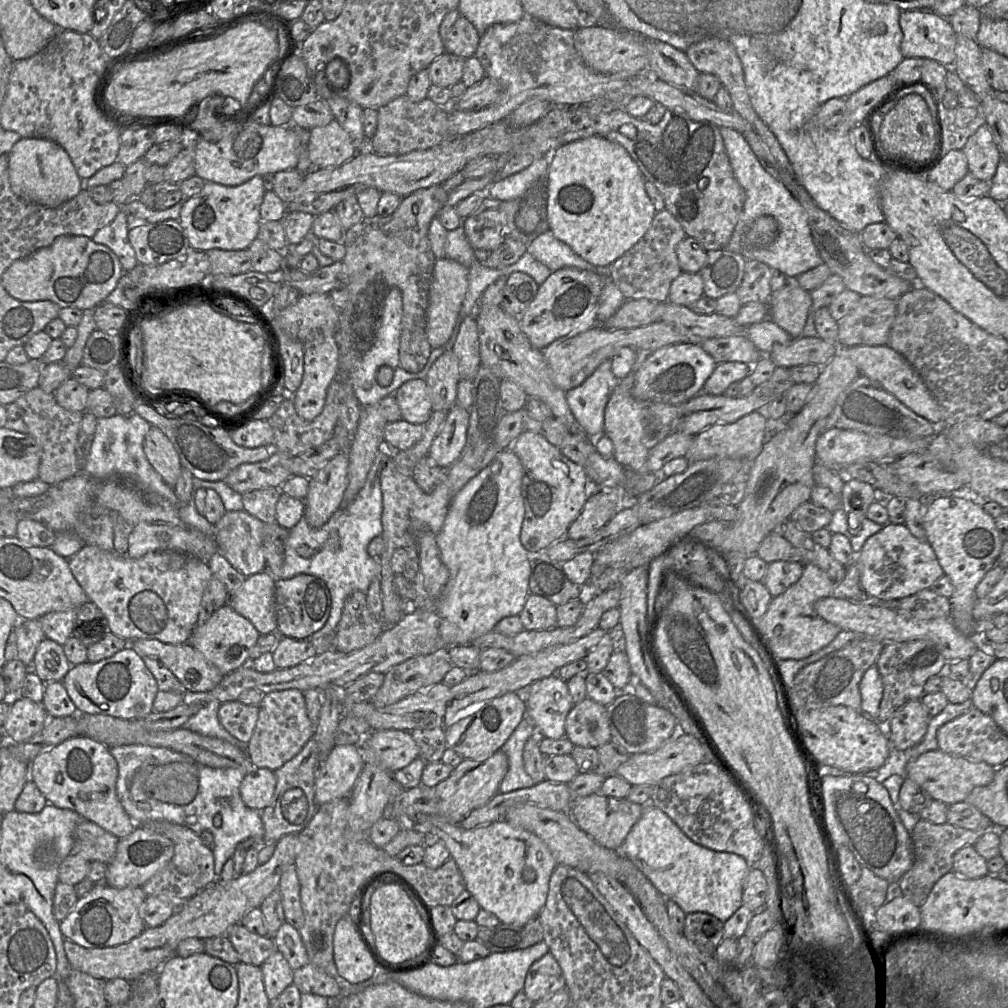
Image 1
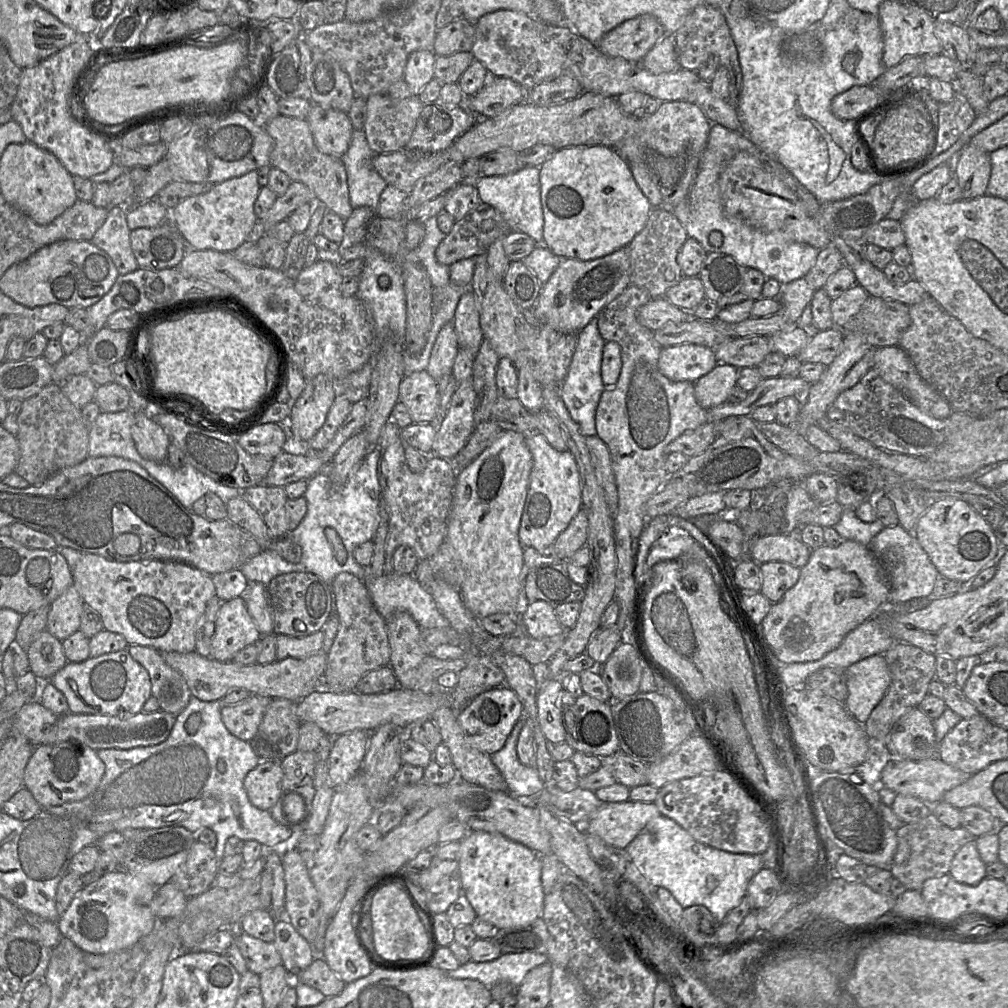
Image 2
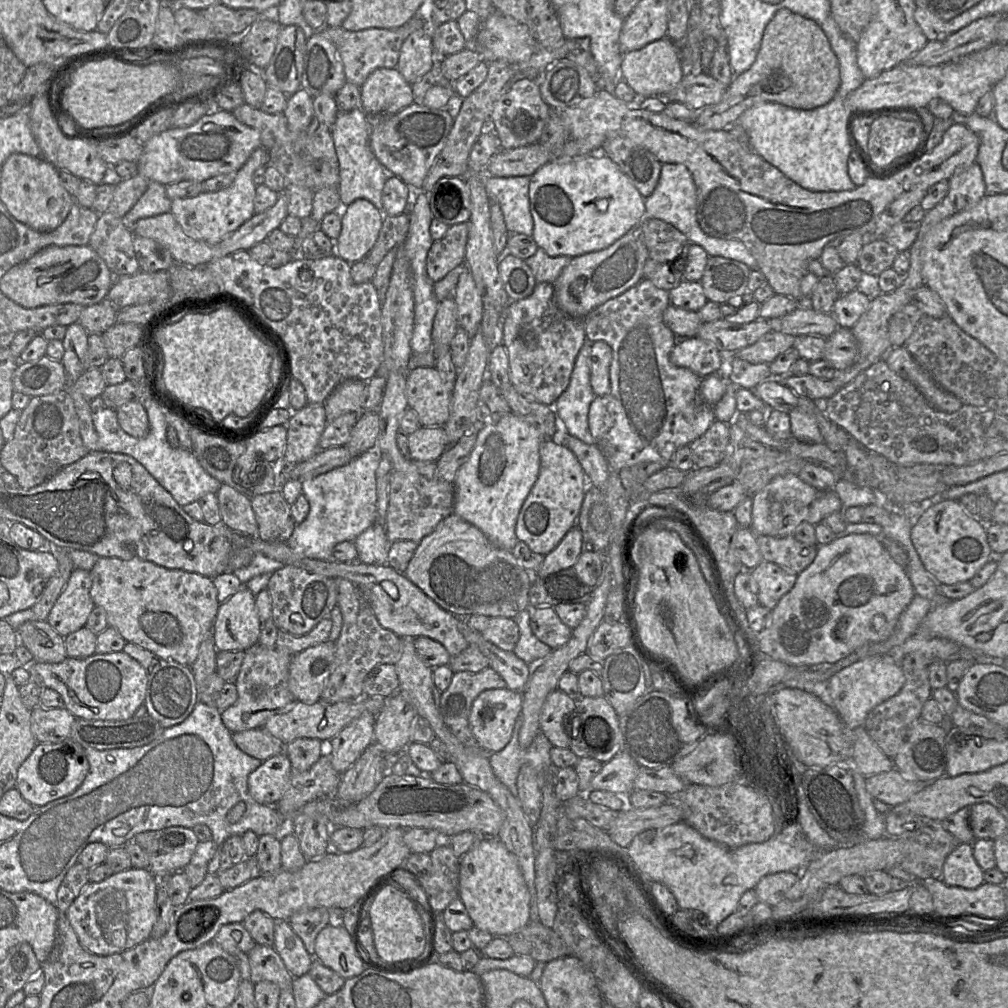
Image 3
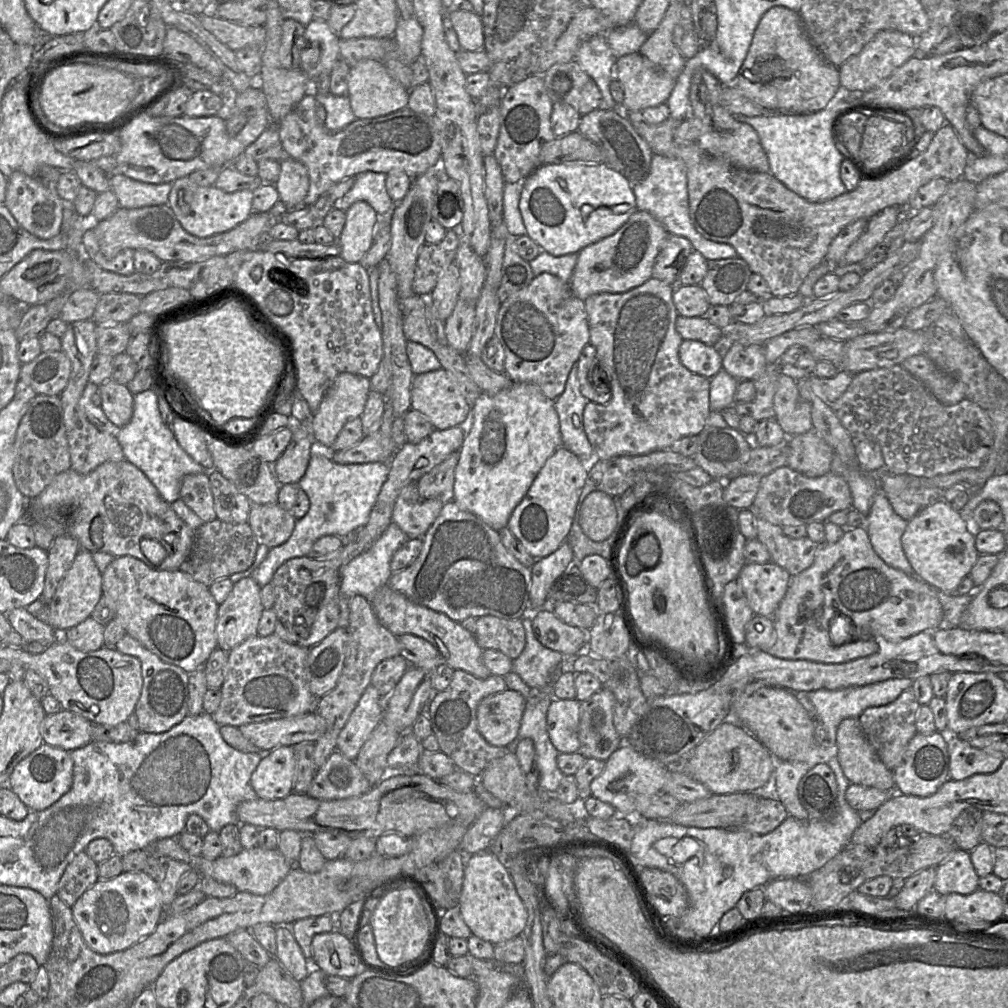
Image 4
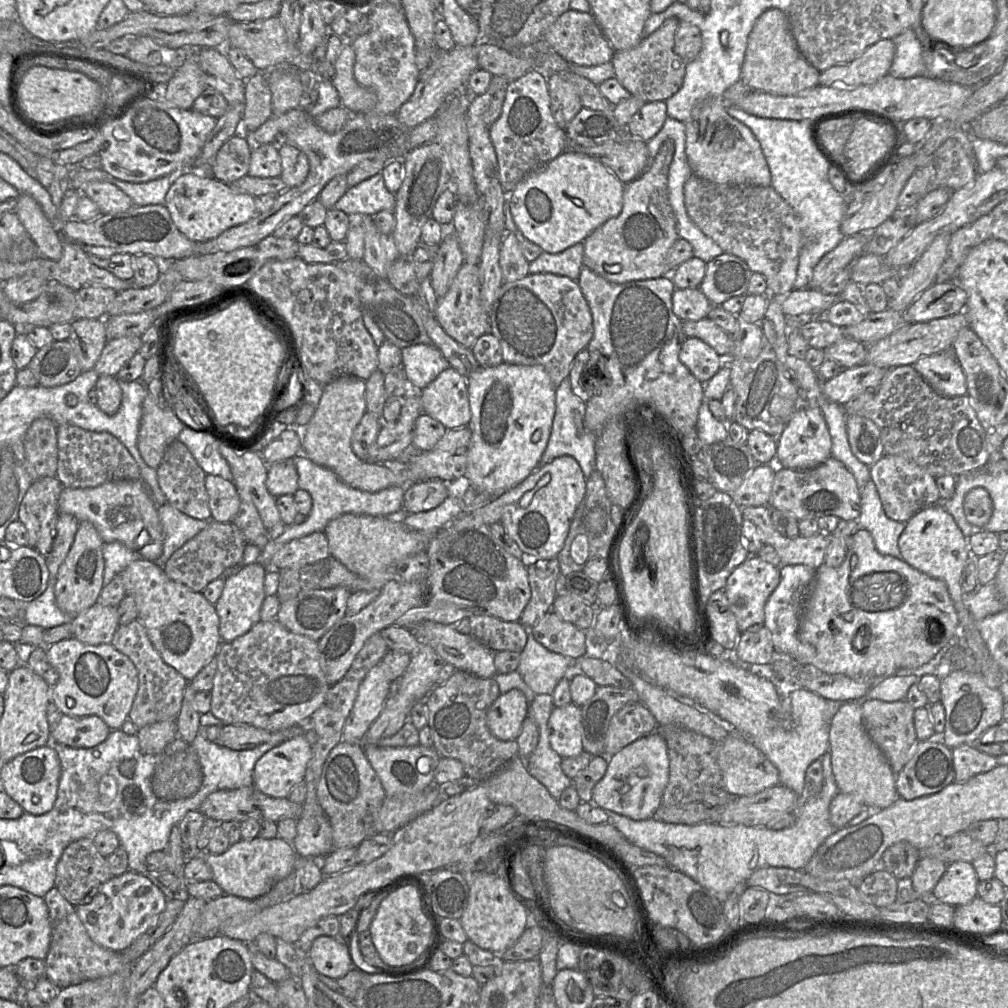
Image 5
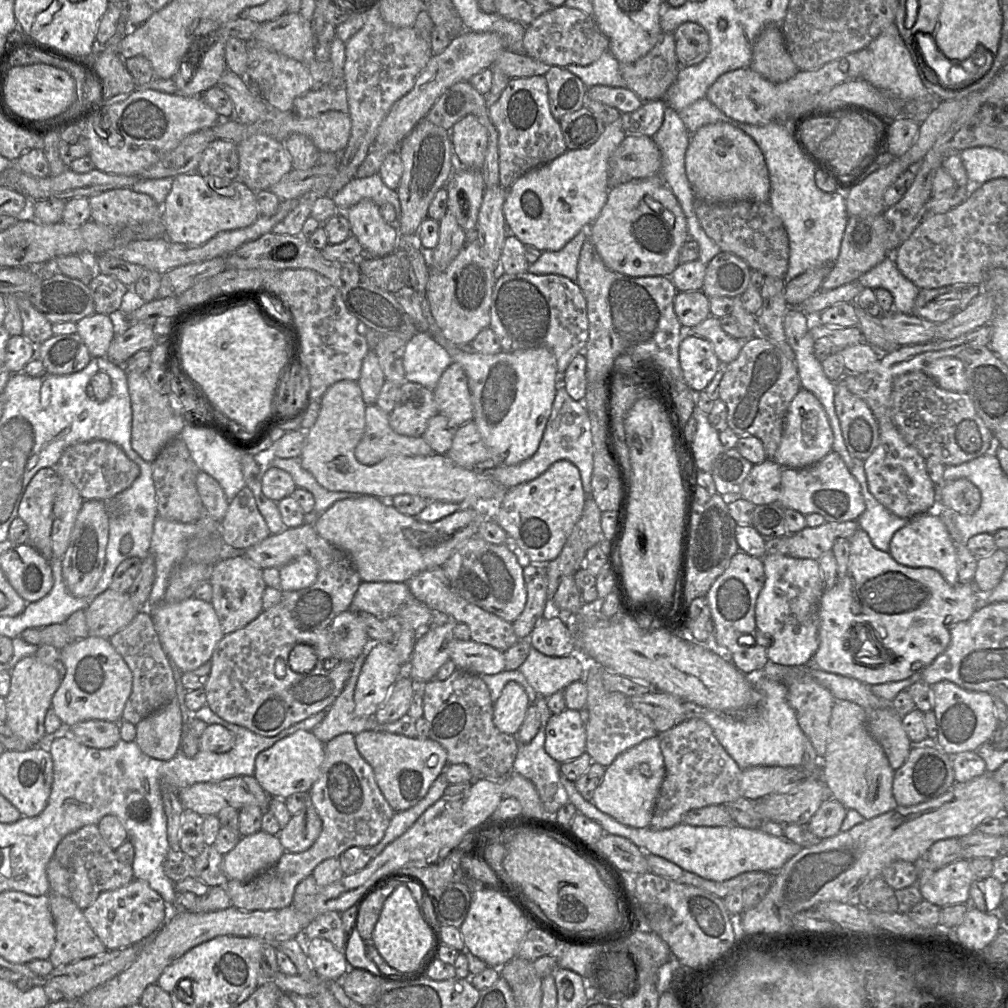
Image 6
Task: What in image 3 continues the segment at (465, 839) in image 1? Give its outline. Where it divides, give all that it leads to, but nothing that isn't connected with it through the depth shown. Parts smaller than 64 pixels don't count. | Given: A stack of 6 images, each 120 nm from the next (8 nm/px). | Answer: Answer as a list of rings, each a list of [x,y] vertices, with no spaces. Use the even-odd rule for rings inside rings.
[[[480,837],[460,858],[458,897],[473,926],[494,937],[507,937],[530,921],[530,893],[518,862],[496,838]]]

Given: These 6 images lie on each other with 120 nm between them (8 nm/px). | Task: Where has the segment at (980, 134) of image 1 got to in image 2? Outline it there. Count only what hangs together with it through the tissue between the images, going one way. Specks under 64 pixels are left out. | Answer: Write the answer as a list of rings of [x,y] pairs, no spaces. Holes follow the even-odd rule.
[[[968,144],[953,163],[953,177],[962,193],[962,200],[970,200],[986,194],[991,175],[989,153]]]

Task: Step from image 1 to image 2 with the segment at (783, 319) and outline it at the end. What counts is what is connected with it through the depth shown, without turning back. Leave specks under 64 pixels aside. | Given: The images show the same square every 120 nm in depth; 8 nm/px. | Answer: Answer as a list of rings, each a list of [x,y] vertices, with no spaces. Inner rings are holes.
[[[804,277],[782,285],[778,297],[780,311],[791,321],[797,322],[801,317],[804,308],[810,305],[815,290],[807,283]]]

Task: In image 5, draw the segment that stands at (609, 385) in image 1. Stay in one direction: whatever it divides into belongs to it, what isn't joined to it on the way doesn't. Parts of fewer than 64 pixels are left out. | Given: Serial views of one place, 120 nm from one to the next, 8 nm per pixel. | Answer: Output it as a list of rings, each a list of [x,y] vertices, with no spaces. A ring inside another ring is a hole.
[[[565,378],[556,389],[555,415],[551,434],[546,449],[535,470],[539,470],[557,457],[569,455],[579,463],[586,479],[591,475],[595,469],[596,435],[585,426],[585,411],[586,403],[573,393],[569,378]]]

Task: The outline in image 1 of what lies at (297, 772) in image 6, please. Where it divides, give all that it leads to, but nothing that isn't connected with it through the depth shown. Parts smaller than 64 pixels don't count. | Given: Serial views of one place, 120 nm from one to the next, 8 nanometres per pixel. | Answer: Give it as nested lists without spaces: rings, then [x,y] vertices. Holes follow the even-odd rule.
[[[253,768],[240,784],[244,804],[255,811],[263,811],[270,805],[276,787],[274,771],[268,768]]]

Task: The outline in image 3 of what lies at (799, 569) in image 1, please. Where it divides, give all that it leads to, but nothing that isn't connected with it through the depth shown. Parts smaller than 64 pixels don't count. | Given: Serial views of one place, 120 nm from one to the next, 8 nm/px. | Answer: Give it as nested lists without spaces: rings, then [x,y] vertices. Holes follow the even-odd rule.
[[[767,561],[758,564],[751,574],[758,585],[758,603],[770,610],[793,588],[798,575]]]

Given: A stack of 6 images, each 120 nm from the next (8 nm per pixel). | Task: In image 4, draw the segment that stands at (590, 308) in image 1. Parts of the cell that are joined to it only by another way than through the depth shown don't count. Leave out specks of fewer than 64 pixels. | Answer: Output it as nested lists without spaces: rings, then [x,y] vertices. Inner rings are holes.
[[[637,210],[613,235],[583,248],[569,281],[573,294],[585,301],[599,293],[624,293],[652,278],[655,260],[669,232],[649,212]]]

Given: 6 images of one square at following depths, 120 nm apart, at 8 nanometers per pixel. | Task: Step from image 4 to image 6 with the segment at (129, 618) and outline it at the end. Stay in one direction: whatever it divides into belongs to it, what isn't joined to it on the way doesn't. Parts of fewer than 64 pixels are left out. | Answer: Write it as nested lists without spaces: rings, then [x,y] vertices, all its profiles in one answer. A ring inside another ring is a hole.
[[[193,596],[176,603],[162,601],[151,609],[150,614],[167,656],[181,673],[193,671],[210,661],[218,642],[225,635],[211,602]]]

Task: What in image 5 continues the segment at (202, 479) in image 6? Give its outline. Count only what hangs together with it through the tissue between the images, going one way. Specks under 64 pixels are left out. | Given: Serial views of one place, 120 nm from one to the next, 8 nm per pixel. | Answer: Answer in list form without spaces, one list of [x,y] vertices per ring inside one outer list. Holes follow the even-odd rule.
[[[207,474],[205,487],[209,495],[211,520],[232,522],[242,501],[234,482],[220,476]]]

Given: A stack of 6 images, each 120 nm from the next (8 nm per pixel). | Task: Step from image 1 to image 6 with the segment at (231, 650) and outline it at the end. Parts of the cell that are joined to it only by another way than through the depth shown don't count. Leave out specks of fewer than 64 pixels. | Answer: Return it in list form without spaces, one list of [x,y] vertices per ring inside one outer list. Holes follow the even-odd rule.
[[[243,554],[220,559],[215,563],[209,583],[213,590],[210,602],[225,635],[242,629],[263,611],[262,598],[267,587],[263,580],[263,569],[253,564]]]

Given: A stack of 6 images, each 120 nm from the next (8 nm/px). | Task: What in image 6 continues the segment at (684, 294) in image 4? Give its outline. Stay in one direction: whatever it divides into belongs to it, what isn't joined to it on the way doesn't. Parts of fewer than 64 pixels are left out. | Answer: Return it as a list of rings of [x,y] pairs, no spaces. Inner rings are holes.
[[[702,290],[677,292],[674,311],[683,327],[693,328],[711,316],[709,298]]]

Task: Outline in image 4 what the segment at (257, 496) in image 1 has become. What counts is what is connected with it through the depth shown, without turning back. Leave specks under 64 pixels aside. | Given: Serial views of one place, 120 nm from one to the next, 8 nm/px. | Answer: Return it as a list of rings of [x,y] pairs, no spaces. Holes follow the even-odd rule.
[[[278,503],[251,504],[248,523],[257,542],[269,548],[286,542],[296,521],[292,512],[284,510]]]

